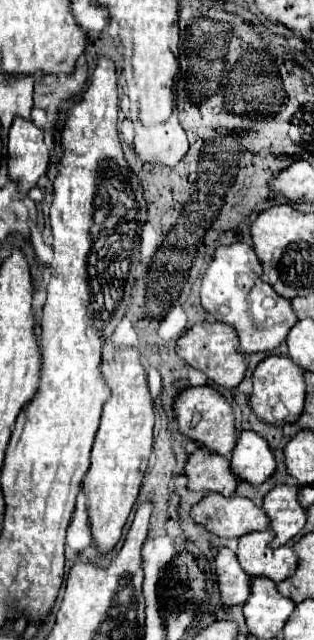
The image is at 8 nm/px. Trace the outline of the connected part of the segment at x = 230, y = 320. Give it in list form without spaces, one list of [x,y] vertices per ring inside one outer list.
[[[235,242],[231,246],[219,246],[215,258],[205,270],[201,282],[201,306],[217,318],[217,322],[229,324],[239,336],[239,354],[273,352],[285,342],[289,330],[297,322],[291,302],[279,296],[265,280],[261,280],[261,262],[253,246]]]

